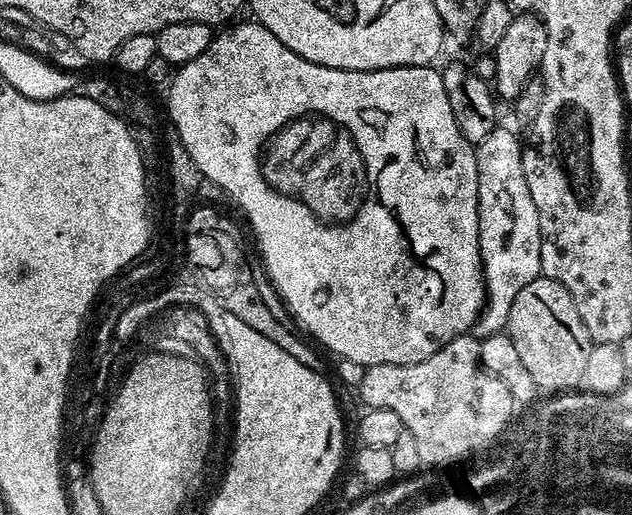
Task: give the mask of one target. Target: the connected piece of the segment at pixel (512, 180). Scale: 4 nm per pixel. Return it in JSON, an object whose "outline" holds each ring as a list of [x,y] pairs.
{"outline":[[[505,125],[495,127],[484,141],[476,144],[476,173],[478,174],[478,236],[480,237],[480,253],[482,254],[482,271],[486,275],[486,305],[472,331],[475,336],[485,337],[497,335],[509,324],[512,301],[516,301],[520,289],[542,275],[540,265],[540,217],[536,213],[536,205],[532,202],[532,193],[528,189],[528,181],[524,181],[524,161],[521,143]]]}

